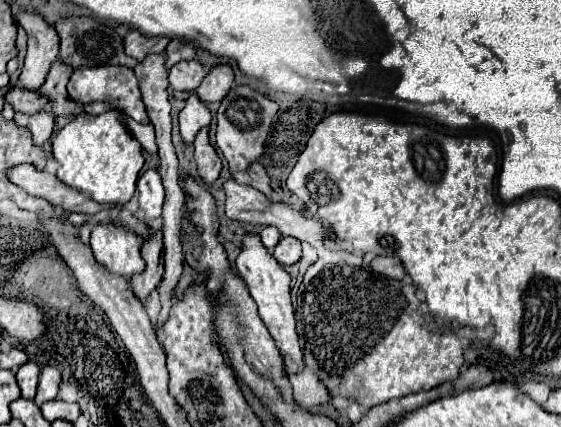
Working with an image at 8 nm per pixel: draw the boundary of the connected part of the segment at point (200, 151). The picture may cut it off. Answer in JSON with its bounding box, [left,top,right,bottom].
[193,127,221,185]

